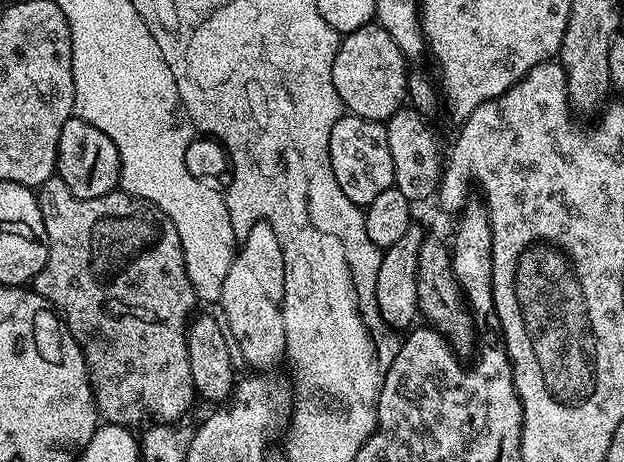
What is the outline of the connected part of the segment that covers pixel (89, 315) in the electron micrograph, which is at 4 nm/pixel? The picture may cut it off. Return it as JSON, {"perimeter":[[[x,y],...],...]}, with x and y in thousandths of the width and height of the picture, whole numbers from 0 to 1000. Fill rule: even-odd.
{"perimeter":[[[83,383],[59,407],[59,420],[66,444],[66,470],[72,478],[75,498],[79,556],[72,565],[72,582],[53,608],[53,626],[82,654],[83,665],[95,675],[95,688],[101,693],[111,721],[133,758],[139,814],[146,827],[146,848],[152,861],[152,887],[170,913],[186,916],[205,929],[215,926],[215,916],[226,913],[234,898],[242,905],[242,911],[287,911],[280,907],[290,905],[304,885],[306,870],[316,864],[313,827],[303,799],[303,755],[300,753],[300,703],[303,684],[314,671],[311,665],[316,662],[316,649],[309,617],[300,597],[290,522],[284,513],[284,496],[277,478],[271,478],[271,470],[258,450],[205,422],[196,409],[181,411],[168,426],[131,431],[107,407],[104,392]]]}

